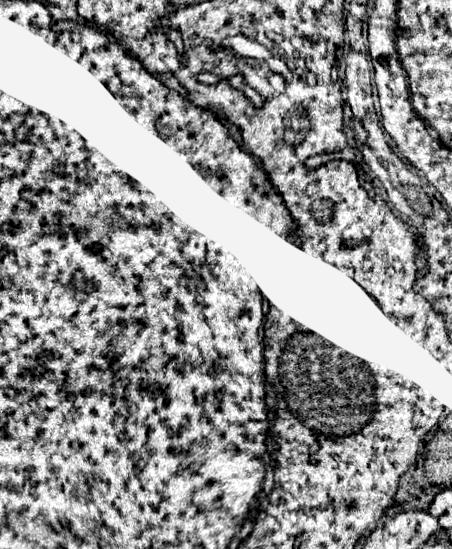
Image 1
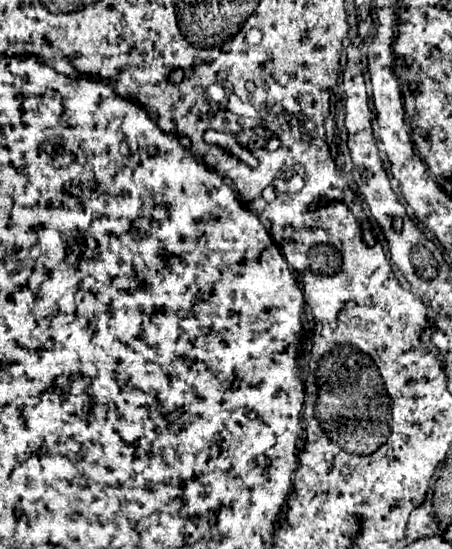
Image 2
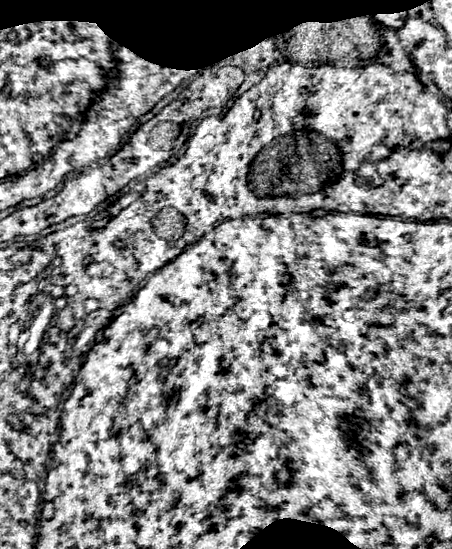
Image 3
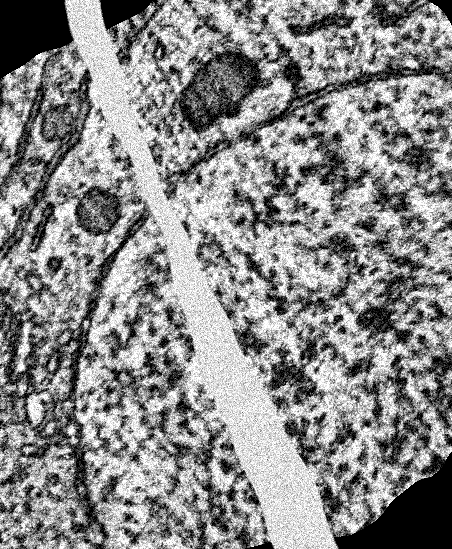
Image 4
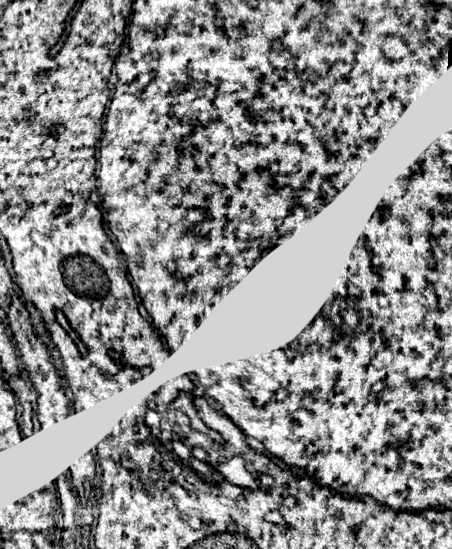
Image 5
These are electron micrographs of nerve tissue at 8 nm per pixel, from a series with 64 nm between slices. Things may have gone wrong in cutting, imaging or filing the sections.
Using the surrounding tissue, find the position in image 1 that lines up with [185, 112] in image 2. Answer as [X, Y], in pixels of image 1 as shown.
[185, 61]

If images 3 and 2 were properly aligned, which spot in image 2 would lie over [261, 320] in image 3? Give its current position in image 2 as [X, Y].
[188, 338]

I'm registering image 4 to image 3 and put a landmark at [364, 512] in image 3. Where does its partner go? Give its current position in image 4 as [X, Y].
[405, 372]

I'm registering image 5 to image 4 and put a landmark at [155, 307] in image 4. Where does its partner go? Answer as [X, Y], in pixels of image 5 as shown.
[203, 280]

